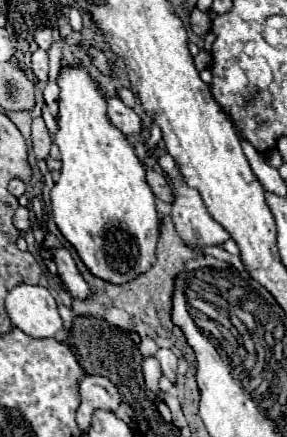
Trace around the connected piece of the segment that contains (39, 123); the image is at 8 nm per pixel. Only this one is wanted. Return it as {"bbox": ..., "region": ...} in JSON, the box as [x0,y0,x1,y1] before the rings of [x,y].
{"bbox":[32,116,52,160],"region":[[[38,116],[32,120],[32,150],[34,150],[34,158],[46,160],[50,154],[50,144],[52,144],[52,136],[48,134],[44,120]]]}

